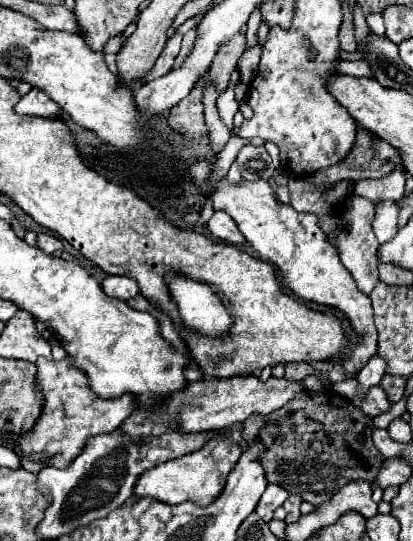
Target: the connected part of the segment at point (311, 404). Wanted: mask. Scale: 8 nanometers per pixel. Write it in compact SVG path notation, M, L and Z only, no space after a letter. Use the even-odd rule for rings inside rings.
M333 390L325 392L301 392L293 402L267 416L251 416L243 424L243 438L253 446L263 424L271 420L279 426L277 442L261 456L261 464L267 474L267 482L279 484L291 494L301 494L303 500L319 506L327 502L337 490L349 482L365 480L375 482L381 468L381 452L371 442L373 420L355 408L351 400L339 396Z

